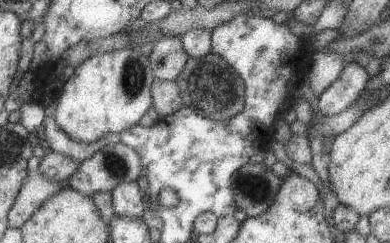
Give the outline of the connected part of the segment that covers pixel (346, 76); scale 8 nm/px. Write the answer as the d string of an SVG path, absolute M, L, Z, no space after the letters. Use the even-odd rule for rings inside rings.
M347 59L341 74L318 98L319 111L325 116L342 113L357 103L370 77L357 60Z

